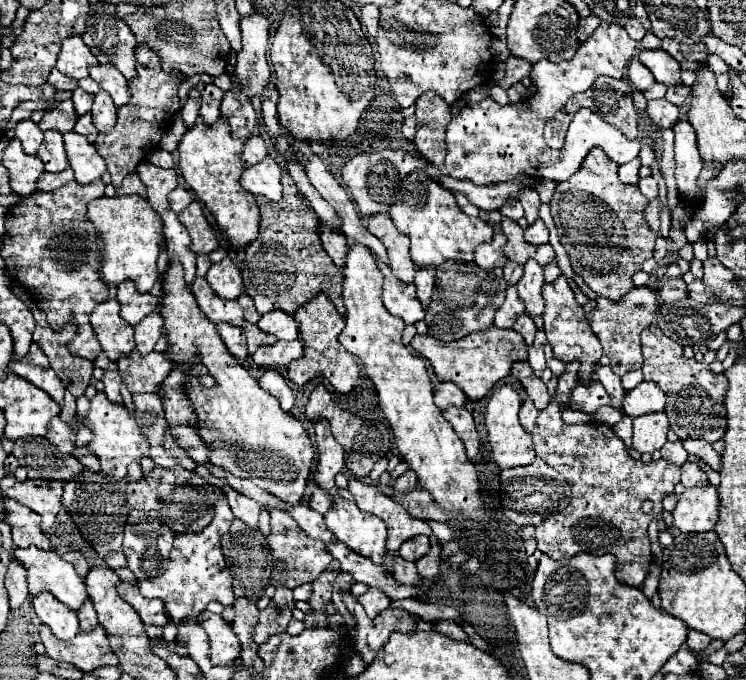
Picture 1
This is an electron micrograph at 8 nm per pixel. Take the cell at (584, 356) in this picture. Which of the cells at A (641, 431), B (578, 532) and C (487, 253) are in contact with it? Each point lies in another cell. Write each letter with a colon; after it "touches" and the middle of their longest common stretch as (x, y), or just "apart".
A: apart
B: touches (578, 368)
C: apart

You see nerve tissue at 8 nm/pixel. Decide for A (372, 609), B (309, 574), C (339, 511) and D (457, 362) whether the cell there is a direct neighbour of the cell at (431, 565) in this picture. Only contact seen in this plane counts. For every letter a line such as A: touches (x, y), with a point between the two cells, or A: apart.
A: apart
B: apart
C: apart
D: apart

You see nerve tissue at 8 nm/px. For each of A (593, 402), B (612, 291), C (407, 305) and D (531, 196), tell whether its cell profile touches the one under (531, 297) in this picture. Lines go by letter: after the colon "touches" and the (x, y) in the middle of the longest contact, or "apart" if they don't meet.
A: apart
B: apart
C: apart
D: apart

